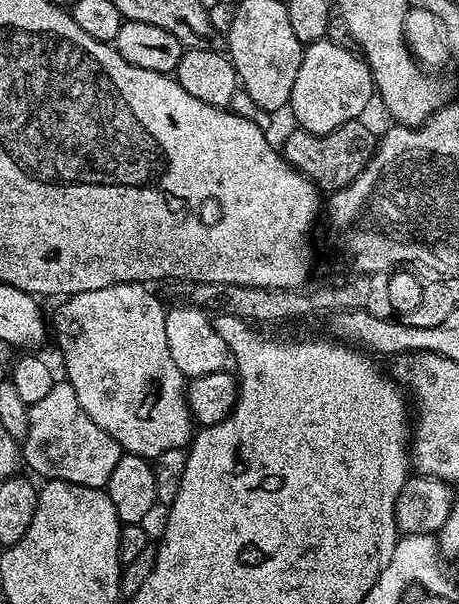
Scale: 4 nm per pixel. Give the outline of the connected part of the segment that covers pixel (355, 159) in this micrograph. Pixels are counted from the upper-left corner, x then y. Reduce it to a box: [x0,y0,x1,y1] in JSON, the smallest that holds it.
[280,120,379,191]

